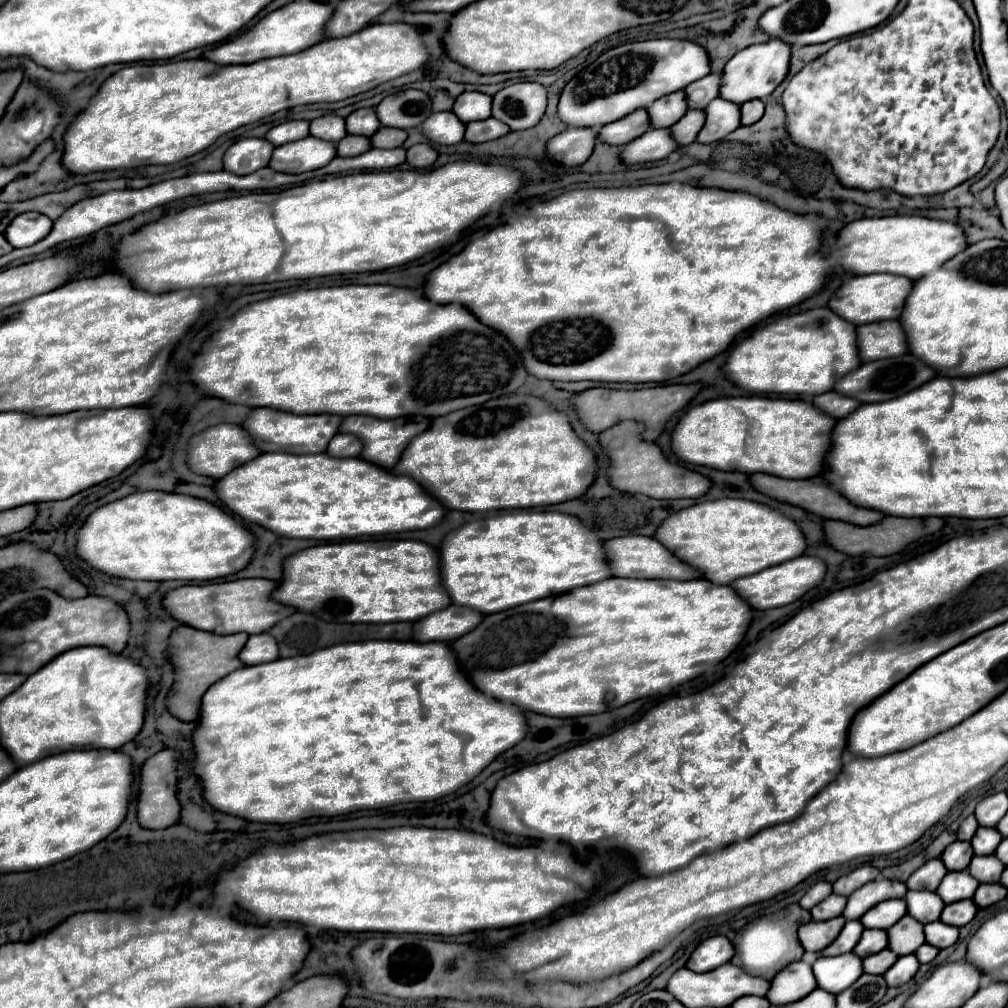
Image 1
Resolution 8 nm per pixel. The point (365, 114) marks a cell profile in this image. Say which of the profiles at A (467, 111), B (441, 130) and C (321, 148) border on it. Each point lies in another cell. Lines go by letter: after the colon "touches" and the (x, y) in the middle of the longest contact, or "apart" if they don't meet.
A: apart
B: apart
C: apart

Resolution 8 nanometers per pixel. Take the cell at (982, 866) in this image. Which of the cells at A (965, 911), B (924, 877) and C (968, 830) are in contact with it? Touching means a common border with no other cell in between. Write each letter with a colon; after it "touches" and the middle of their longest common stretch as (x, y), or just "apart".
A: apart
B: apart
C: apart

